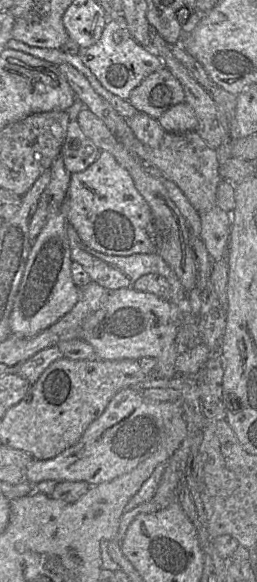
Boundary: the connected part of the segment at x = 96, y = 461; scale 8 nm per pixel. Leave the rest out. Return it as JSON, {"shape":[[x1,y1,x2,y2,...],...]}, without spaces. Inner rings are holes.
{"shape":[[124,388,111,398,103,413,85,429,81,438,73,446,52,459,32,459,24,469,24,479,33,485,47,480,55,482,82,481,90,487,111,481,130,472,148,458,163,440,168,428,168,421,177,416,182,416,180,404,149,400,132,388]]}

